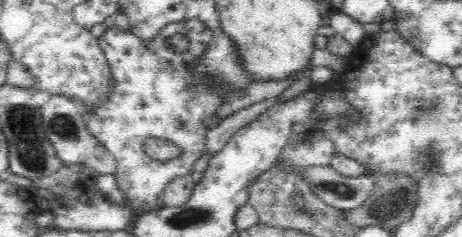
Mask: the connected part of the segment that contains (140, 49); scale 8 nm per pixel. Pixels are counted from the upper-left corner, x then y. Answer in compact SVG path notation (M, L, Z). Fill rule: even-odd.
M198 19L170 23L153 41L142 41L117 26L108 28L99 38L107 62L111 64L115 87L113 95L105 99L101 107L83 116L90 133L115 159L114 177L119 192L125 195L125 204L135 217L165 208L165 191L175 179L191 174L191 167L203 157L207 131L221 121L215 111L223 103L222 95L216 89L208 91L204 85L196 85L194 79L198 75L188 75L192 61L205 51L211 38L211 28ZM175 35L187 38L185 51L177 52L167 44L167 39ZM149 139L171 143L179 152L177 157L169 161L152 159L145 152L145 143Z

